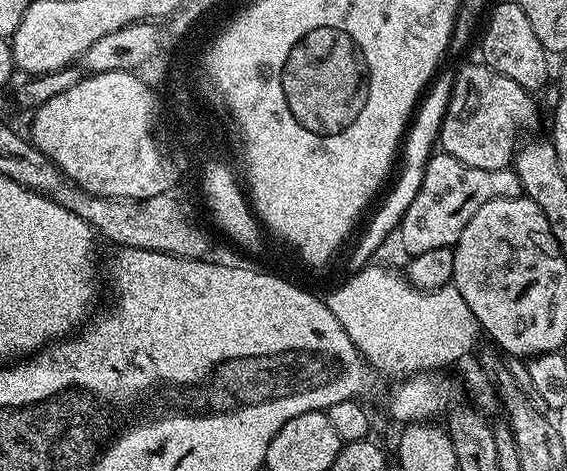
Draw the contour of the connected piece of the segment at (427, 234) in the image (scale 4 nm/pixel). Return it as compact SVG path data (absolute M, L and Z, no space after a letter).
M444 151L434 152L425 165L419 191L401 219L399 226L401 245L409 257L423 255L423 251L453 247L467 223L471 222L471 217L485 203L499 200L500 197L519 196L522 196L522 192L516 168L467 167L459 163L459 159L447 155Z

